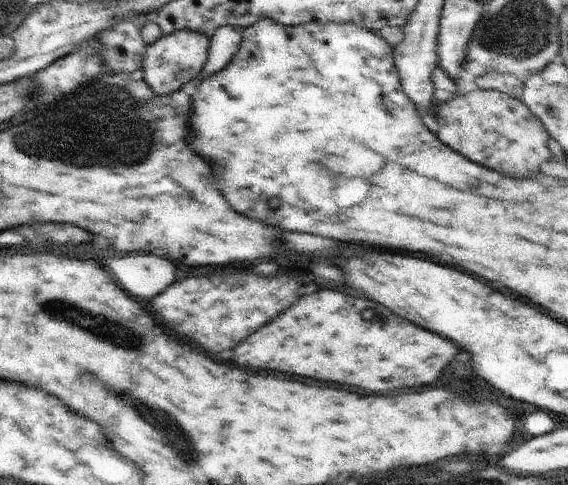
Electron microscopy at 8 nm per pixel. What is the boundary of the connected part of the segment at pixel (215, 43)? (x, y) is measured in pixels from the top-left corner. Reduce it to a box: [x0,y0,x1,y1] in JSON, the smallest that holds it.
[182,26,244,95]

